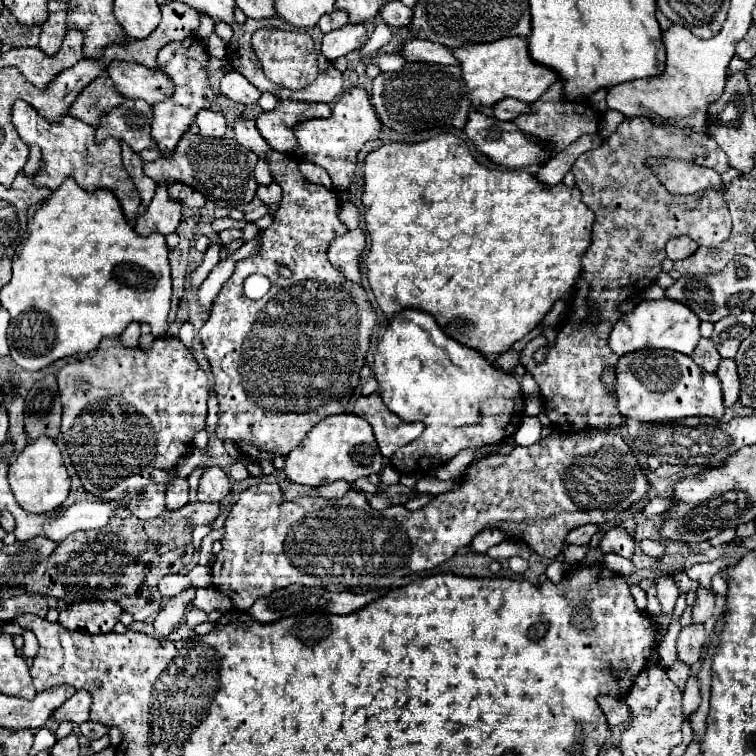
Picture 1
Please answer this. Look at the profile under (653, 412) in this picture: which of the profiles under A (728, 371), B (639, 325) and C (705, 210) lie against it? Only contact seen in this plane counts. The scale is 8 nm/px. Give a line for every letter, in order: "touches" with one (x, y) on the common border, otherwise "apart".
A: touches (721, 388)
B: touches (656, 349)
C: touches (617, 405)

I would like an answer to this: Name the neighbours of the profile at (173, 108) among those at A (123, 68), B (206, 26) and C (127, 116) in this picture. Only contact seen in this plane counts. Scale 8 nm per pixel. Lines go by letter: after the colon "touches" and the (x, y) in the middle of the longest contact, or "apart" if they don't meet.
A: touches (172, 86)
B: touches (200, 40)
C: touches (150, 125)

